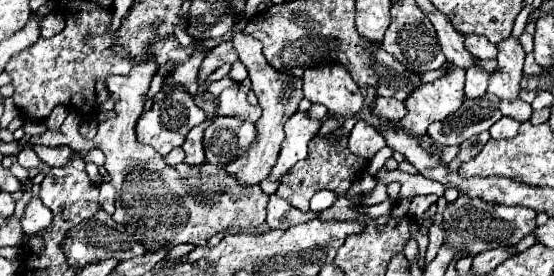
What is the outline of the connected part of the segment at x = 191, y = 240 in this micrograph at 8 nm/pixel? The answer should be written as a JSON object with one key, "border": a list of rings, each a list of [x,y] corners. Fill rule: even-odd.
{"border":[[[150,54],[148,60],[136,64],[130,74],[106,78],[108,94],[116,102],[116,116],[98,126],[98,134],[93,140],[82,138],[79,133],[81,119],[70,113],[58,130],[46,130],[40,136],[32,136],[30,142],[50,148],[68,146],[82,156],[92,148],[100,148],[106,156],[104,168],[116,188],[116,212],[112,218],[124,224],[126,230],[134,234],[148,252],[176,244],[206,246],[208,240],[222,230],[250,230],[264,224],[268,196],[260,190],[260,186],[240,186],[234,176],[228,176],[220,166],[214,164],[168,166],[154,148],[148,148],[136,140],[134,126],[138,116],[144,112],[146,94],[156,70],[158,66]],[[126,182],[132,182],[134,188],[126,190]]]}

